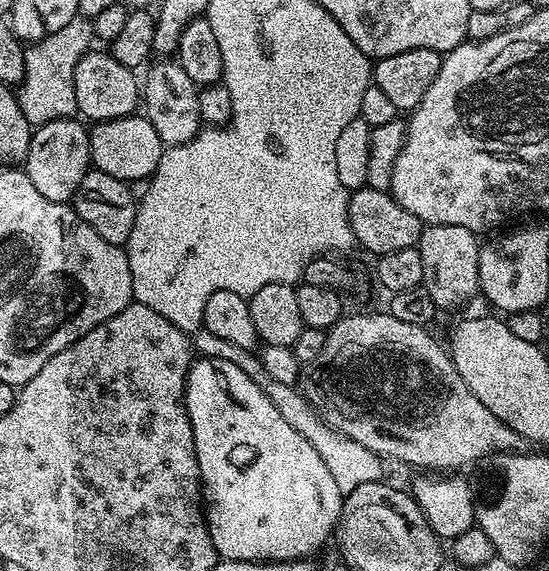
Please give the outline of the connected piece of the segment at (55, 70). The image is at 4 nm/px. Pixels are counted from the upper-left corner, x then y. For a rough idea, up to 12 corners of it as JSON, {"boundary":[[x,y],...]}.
{"boundary":[[82,17],[25,50],[27,123],[73,118],[73,76],[92,49]]}

